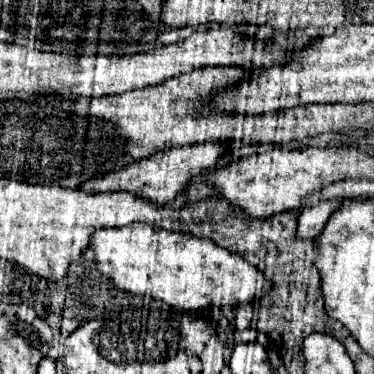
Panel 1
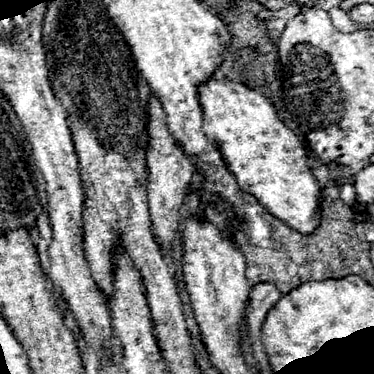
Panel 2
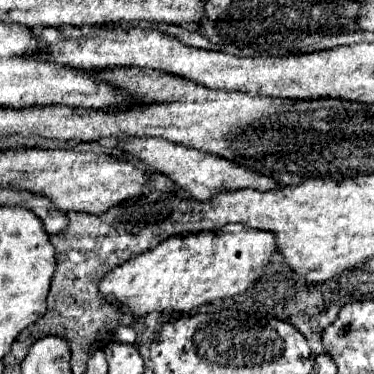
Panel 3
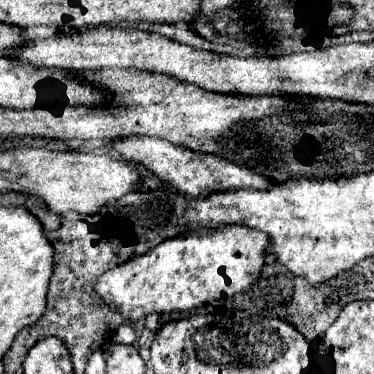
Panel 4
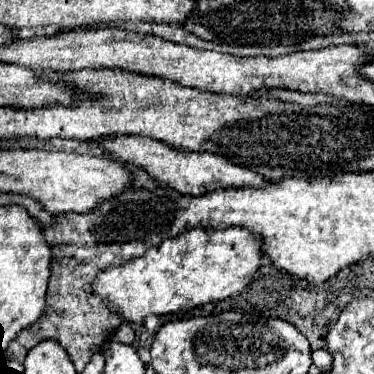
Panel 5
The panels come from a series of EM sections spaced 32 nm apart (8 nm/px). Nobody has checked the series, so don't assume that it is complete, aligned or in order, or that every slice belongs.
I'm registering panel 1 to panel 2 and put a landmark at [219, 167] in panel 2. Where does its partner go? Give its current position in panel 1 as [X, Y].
[179, 224]

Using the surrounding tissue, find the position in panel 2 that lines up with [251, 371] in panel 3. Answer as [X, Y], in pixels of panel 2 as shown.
[337, 62]

